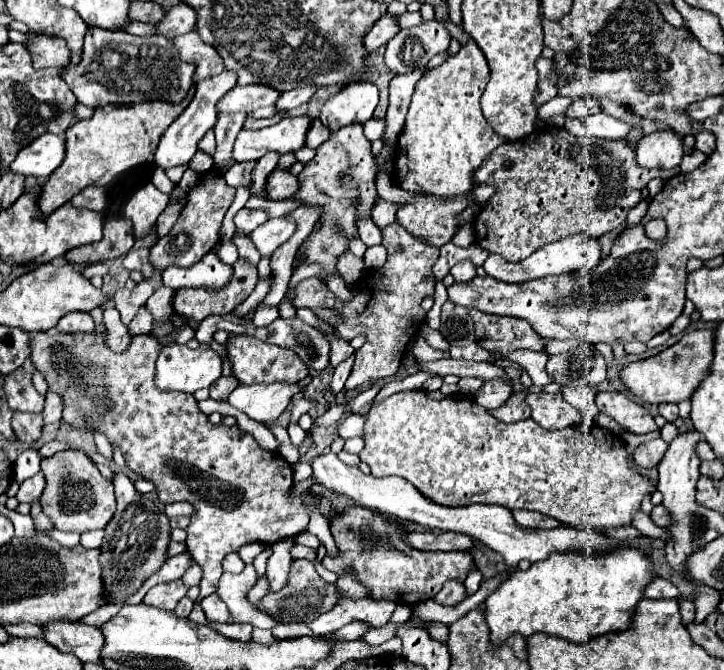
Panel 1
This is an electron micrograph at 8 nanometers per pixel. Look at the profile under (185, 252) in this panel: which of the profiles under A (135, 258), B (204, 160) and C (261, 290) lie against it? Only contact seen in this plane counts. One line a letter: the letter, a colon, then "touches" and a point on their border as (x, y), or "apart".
A: touches (149, 259)
B: touches (206, 170)
C: apart

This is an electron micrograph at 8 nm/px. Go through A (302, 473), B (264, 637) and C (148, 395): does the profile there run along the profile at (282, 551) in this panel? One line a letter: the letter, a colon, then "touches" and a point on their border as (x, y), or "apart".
A: apart
B: apart
C: touches (283, 539)

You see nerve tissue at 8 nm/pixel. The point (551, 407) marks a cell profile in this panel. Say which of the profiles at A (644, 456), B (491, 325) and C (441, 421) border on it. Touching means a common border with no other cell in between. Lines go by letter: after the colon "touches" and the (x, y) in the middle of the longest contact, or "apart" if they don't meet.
A: apart
B: apart
C: touches (551, 429)

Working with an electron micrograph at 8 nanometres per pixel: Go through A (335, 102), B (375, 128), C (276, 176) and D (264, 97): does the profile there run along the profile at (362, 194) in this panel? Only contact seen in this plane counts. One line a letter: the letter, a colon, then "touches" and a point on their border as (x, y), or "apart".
A: touches (345, 125)
B: touches (364, 134)
C: touches (298, 187)
D: apart

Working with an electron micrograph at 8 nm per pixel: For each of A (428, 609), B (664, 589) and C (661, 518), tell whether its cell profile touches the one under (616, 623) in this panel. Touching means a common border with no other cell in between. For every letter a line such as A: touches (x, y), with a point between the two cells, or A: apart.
A: touches (495, 589)
B: touches (647, 585)
C: apart

